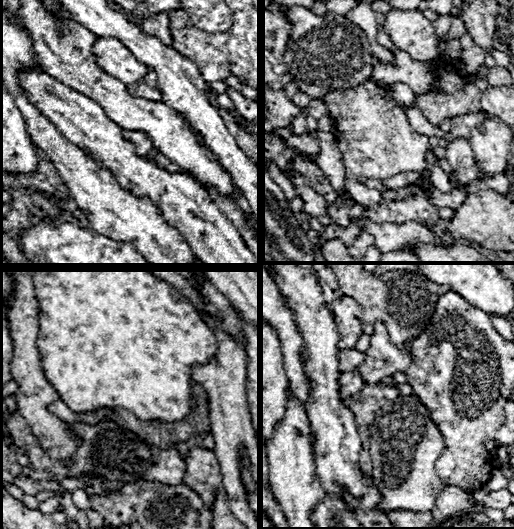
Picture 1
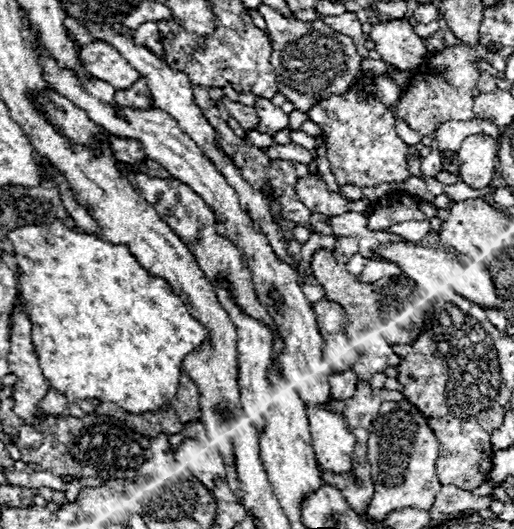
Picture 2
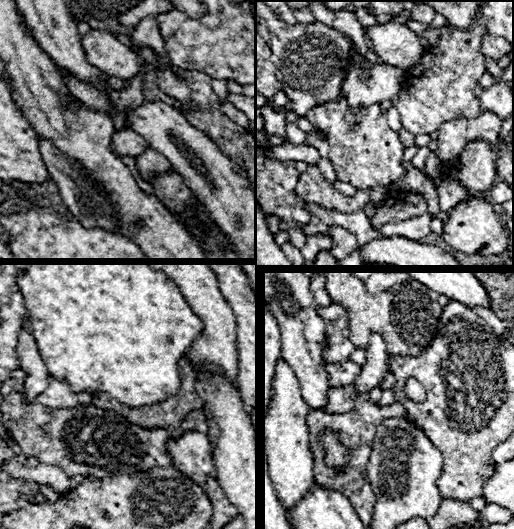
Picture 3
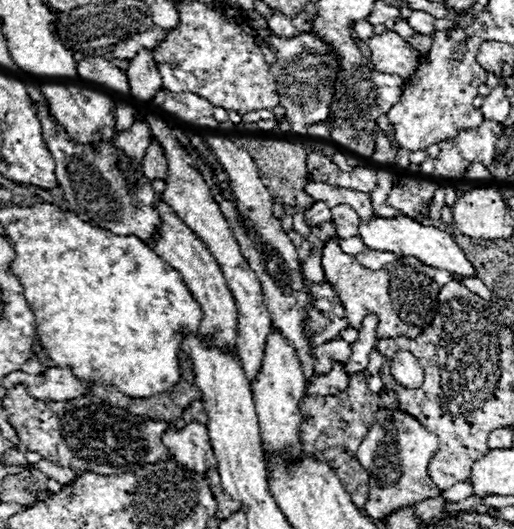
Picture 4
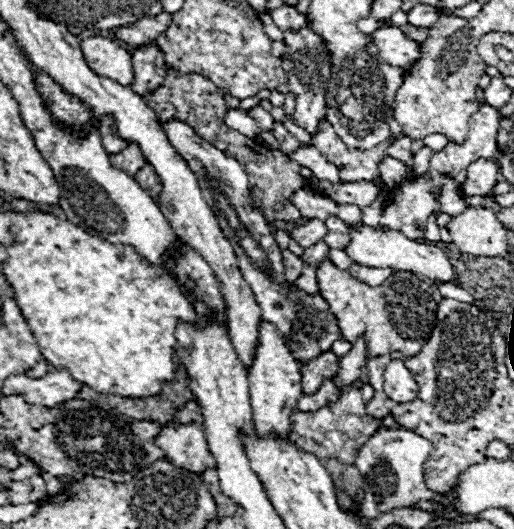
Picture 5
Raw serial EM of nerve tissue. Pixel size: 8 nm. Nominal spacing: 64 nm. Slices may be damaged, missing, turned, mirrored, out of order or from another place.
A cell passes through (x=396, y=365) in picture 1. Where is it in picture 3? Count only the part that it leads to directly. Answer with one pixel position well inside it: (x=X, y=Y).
(x=378, y=358)

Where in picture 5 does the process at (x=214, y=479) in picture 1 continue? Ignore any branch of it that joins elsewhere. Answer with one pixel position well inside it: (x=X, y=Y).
(x=186, y=446)

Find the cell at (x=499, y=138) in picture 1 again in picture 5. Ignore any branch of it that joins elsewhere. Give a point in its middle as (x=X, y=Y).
(x=482, y=175)

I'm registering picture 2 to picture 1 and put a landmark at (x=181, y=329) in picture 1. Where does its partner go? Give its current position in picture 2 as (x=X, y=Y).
(x=174, y=325)

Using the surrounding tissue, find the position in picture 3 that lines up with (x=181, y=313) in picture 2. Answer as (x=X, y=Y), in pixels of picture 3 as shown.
(x=183, y=309)

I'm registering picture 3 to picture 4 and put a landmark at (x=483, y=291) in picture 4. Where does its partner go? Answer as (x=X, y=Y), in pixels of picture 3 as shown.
(x=487, y=313)

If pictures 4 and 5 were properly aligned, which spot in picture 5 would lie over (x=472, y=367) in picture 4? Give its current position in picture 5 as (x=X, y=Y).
(x=469, y=378)

